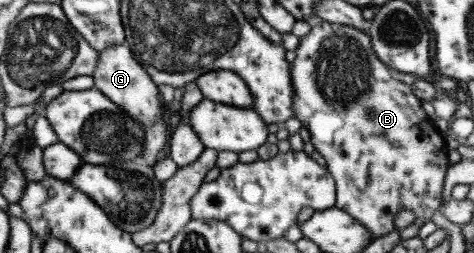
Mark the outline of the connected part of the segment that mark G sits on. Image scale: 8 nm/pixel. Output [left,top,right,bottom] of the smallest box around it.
[91,45,161,130]

